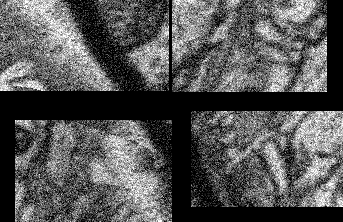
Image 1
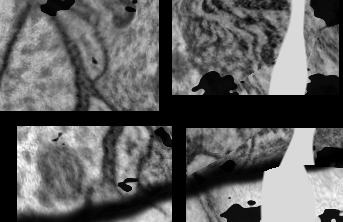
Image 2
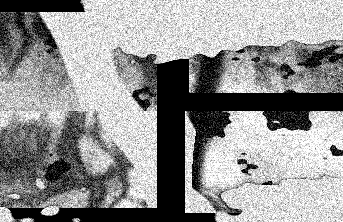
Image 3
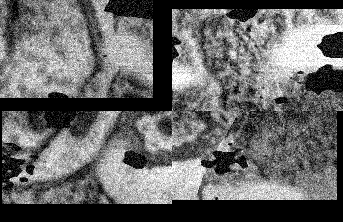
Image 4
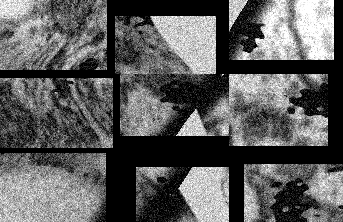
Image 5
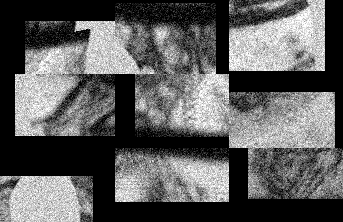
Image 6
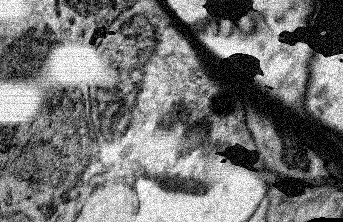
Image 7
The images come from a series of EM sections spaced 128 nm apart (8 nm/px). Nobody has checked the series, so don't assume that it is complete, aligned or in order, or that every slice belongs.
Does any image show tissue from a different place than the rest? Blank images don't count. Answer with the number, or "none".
1

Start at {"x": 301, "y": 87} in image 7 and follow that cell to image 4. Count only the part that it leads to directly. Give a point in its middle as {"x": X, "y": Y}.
{"x": 52, "y": 56}

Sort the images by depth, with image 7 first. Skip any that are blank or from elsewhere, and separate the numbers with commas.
7, 4, 6, 2, 5, 3

